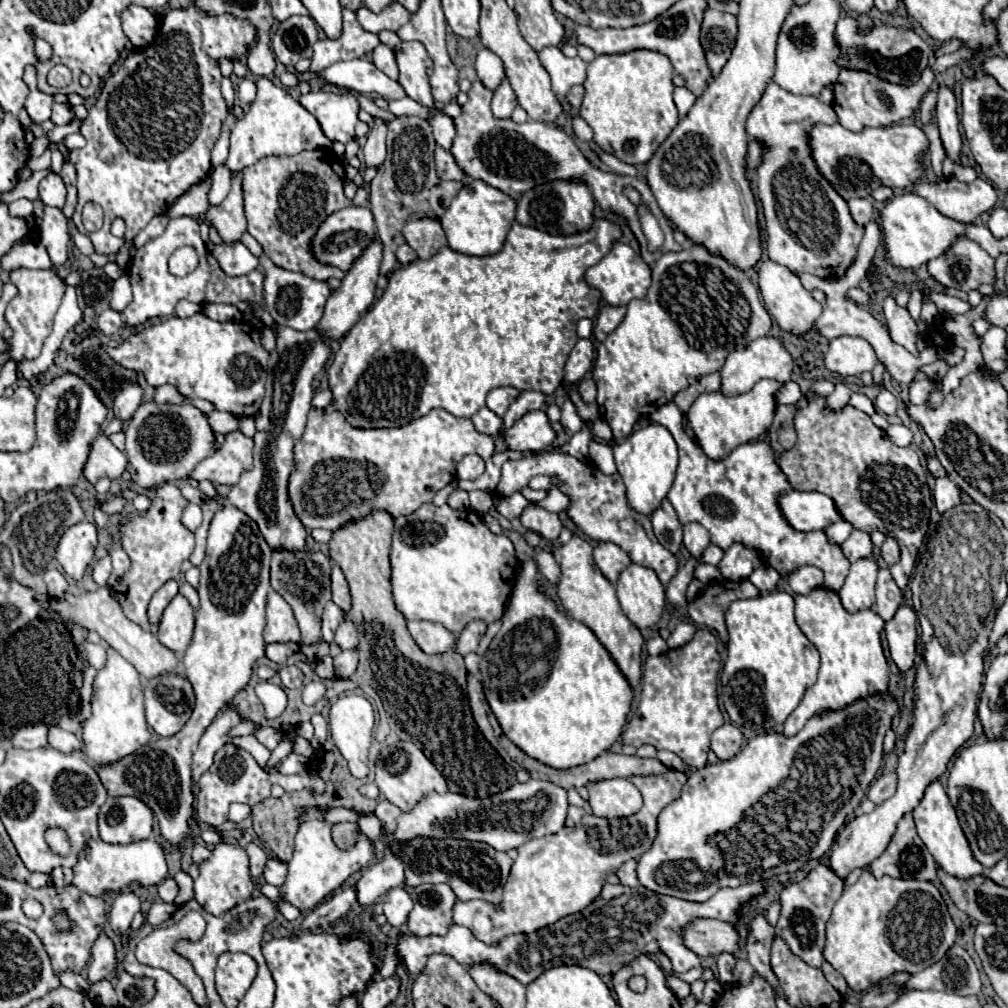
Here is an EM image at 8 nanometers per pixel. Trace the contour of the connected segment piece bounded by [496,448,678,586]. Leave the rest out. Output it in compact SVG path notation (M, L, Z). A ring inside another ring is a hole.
M550 448L550 450L536 454L534 458L506 460L502 464L502 478L498 482L496 492L500 496L510 496L514 490L522 490L528 484L528 480L536 474L550 476L552 482L564 494L570 496L572 506L568 508L568 514L586 536L598 542L618 544L630 556L632 562L652 568L664 586L678 572L678 556L672 554L670 550L664 550L664 546L656 542L656 534L652 534L650 518L646 514L632 510L632 506L628 506L628 498L626 498L626 490L624 490L624 482L620 474L606 476L594 464L590 462L582 464L574 456Z

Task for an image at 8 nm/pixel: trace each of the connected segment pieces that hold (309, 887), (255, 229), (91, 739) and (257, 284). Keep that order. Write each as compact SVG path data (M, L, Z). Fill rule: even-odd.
M324 820L302 822L300 830L296 834L294 858L288 862L288 878L282 886L284 898L300 910L312 910L330 892L334 892L348 876L366 868L370 864L370 858L374 858L374 848L370 846L366 836L362 836L354 848L342 852L330 840L330 824L328 822L324 822Z
M304 150L294 156L268 156L242 170L244 174L244 210L248 232L260 242L266 256L280 268L304 272L312 280L328 280L330 276L344 278L344 272L334 266L318 264L310 254L310 238L318 224L332 212L352 206L344 196L344 164L342 178L334 170L334 156L330 150Z
M108 648L108 660L94 678L92 694L92 716L84 722L84 744L86 756L94 764L110 764L122 756L136 752L150 740L148 724L144 720L144 692L140 684L140 674L124 658Z
M174 218L168 222L166 230L162 236L150 240L148 244L144 244L140 250L136 250L132 264L128 268L128 278L132 284L132 292L134 292L134 300L126 306L124 314L124 326L126 328L134 328L138 324L144 324L150 318L170 318L174 314L174 306L178 300L188 300L194 304L210 304L210 302L224 302L224 304L238 304L242 300L248 302L262 302L262 268L252 270L246 276L228 276L220 270L218 262L214 260L214 256L206 250L206 244L198 238L198 222L194 218ZM180 246L194 246L198 256L200 256L200 264L194 272L186 274L184 278L176 278L168 272L168 258L170 254L180 248Z

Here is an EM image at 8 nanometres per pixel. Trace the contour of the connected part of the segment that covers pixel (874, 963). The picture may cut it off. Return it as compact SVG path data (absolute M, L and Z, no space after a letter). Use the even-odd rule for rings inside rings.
M864 870L856 884L846 886L840 900L834 904L832 916L826 924L824 958L846 978L854 992L864 992L878 980L894 972L920 972L938 962L948 948L956 942L958 930L948 914L940 890L932 882L920 880L896 880L890 876L874 878L870 870Z

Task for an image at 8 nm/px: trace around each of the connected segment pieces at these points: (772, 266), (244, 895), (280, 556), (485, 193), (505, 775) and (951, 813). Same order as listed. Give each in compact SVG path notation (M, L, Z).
M762 260L762 262L758 262L758 286L760 286L762 298L764 298L766 310L770 312L772 318L776 318L776 322L780 324L782 330L792 332L796 336L802 336L802 334L810 332L814 320L822 312L822 306L800 284L800 278L794 272L790 272L786 266L780 266L778 262Z
M228 842L216 844L210 858L206 858L198 866L198 870L200 870L200 876L194 880L194 898L206 912L210 912L214 916L222 916L236 904L246 902L254 892L248 854L238 844L228 844Z
M272 550L270 586L292 606L304 644L314 644L322 638L320 614L324 604L330 600L330 570L332 562L320 550Z
M470 178L464 182L462 190L456 194L444 216L440 218L440 224L446 232L448 246L456 252L462 254L472 254L472 256L488 256L496 254L504 240L506 234L514 222L514 212L516 212L516 200L502 190L488 186L482 180Z
M374 510L360 520L352 520L332 532L328 542L330 558L342 568L350 594L352 610L348 616L356 624L360 644L360 664L354 674L358 684L370 684L382 698L384 710L390 714L392 740L410 740L436 762L444 774L448 788L466 796L490 796L510 788L516 782L514 770L504 766L500 754L482 738L474 724L464 678L464 658L456 650L428 656L406 630L404 616L396 610L390 592L390 540L394 520L384 510Z
M936 780L932 782L926 792L924 792L924 798L922 802L914 808L912 812L914 816L914 822L916 822L916 830L922 838L922 842L928 846L928 852L934 856L936 864L940 870L944 870L946 874L954 876L954 878L960 878L960 880L970 880L974 876L982 876L986 872L986 868L976 862L970 846L968 846L968 840L960 828L960 822L958 822L958 816L956 816L956 810L952 806L952 802L948 800L942 784Z

